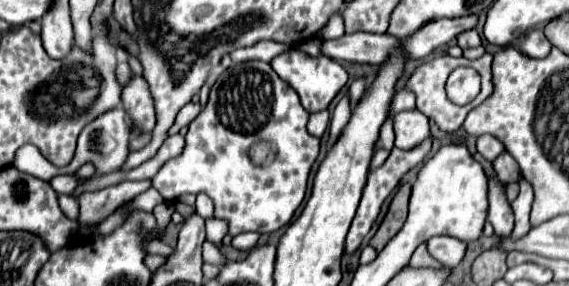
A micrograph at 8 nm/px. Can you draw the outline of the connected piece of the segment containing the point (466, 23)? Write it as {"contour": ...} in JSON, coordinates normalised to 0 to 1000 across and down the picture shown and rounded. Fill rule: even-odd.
{"contour":[[[814,56],[814,63],[793,63],[793,70],[764,70],[747,84],[740,105],[733,105],[722,140],[715,140],[712,168],[722,210],[754,196],[764,168],[789,154],[796,133],[803,133],[810,112],[821,112],[838,91],[838,56]]]}

